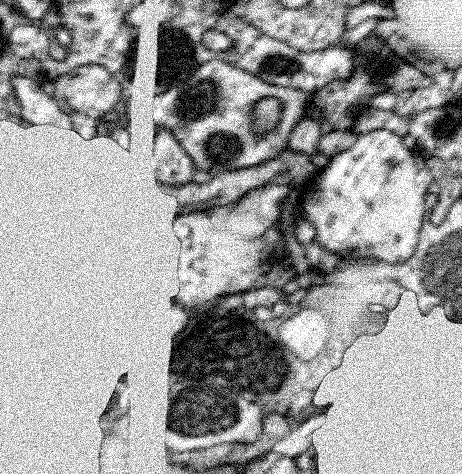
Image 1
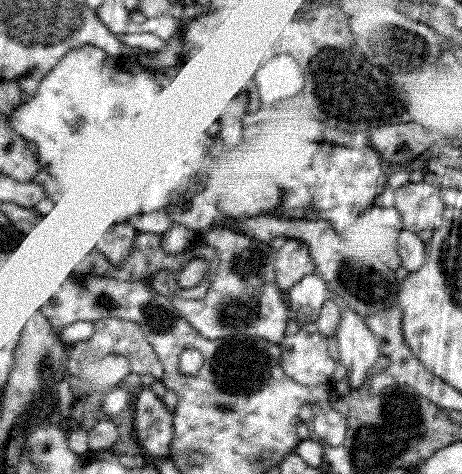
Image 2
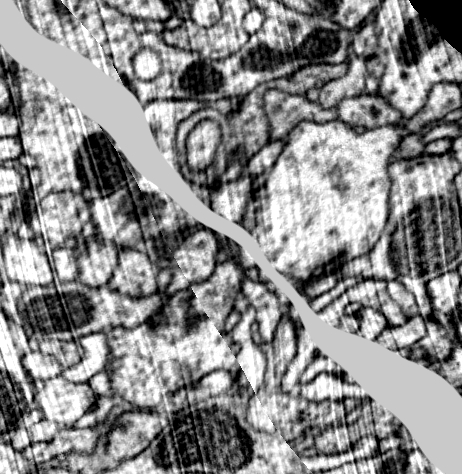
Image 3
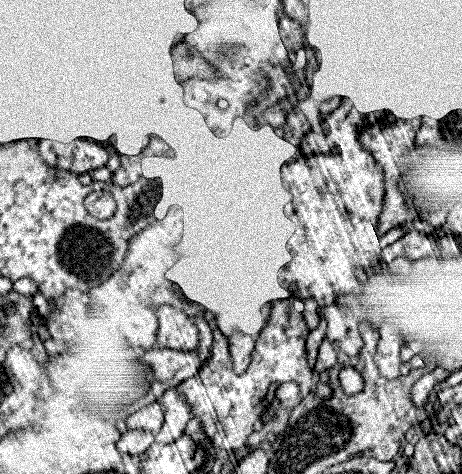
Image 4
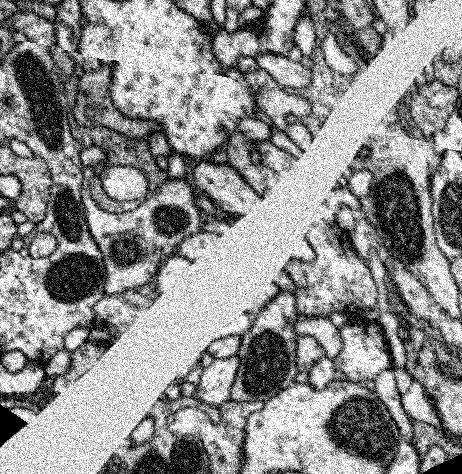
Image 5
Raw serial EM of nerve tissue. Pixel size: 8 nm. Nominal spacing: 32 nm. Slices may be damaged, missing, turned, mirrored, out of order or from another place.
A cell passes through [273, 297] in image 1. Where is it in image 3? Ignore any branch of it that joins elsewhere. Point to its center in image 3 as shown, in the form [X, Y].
[216, 383]

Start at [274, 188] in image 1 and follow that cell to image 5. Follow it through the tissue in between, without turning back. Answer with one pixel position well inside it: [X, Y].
[223, 183]

